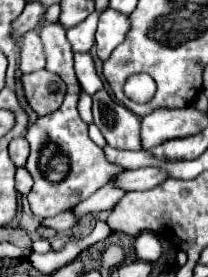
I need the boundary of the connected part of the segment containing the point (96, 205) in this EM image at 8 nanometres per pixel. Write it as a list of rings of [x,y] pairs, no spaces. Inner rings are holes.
[[[107,183],[105,187],[101,187],[99,191],[95,191],[89,199],[85,199],[83,203],[79,203],[77,207],[73,207],[75,215],[85,215],[85,213],[101,213],[101,211],[109,211],[117,205],[117,201],[125,195],[125,191],[121,187],[115,187],[115,183]]]

